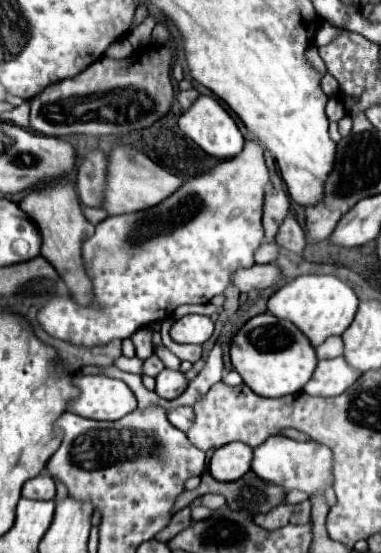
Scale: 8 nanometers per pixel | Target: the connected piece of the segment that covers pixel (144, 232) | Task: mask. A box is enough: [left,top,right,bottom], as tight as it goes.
[39,140,269,346]

